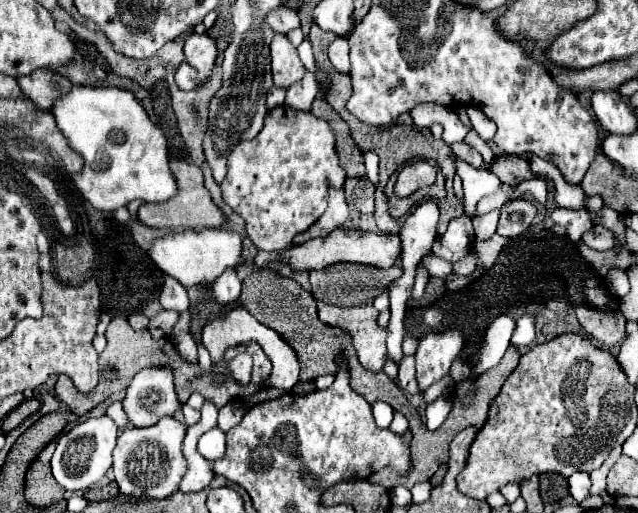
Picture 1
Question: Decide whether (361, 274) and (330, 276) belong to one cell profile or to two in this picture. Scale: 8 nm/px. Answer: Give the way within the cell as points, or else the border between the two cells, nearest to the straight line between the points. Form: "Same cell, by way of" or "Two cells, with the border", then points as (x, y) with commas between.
Same cell, by way of (345, 275)

